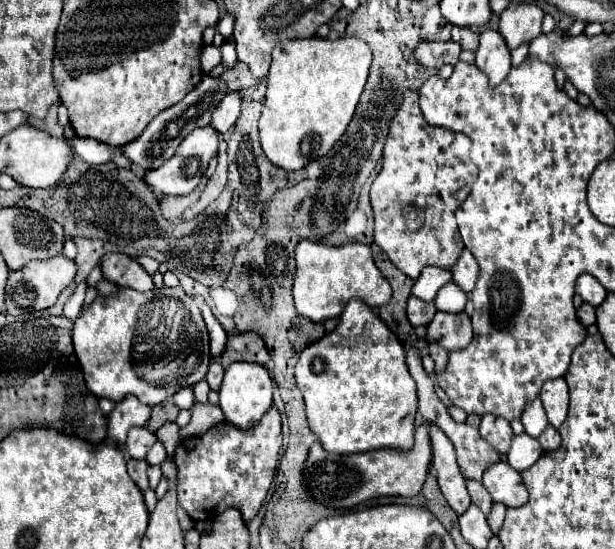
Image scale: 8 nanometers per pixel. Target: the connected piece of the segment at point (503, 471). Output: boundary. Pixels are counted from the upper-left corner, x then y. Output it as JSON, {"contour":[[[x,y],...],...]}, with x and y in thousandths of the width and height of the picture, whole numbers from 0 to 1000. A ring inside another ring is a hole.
{"contour":[[[810,840],[787,858],[784,880],[800,902],[800,913],[820,916],[823,923],[849,923],[859,913],[859,894],[846,862],[820,840]]]}

